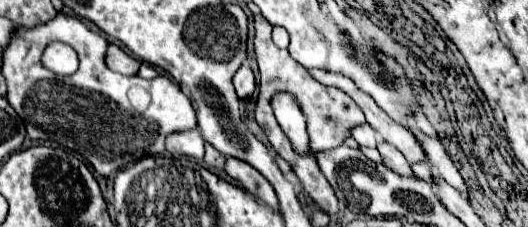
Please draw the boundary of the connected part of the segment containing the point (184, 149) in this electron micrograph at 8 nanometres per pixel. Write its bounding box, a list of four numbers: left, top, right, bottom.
[166,131,204,163]

